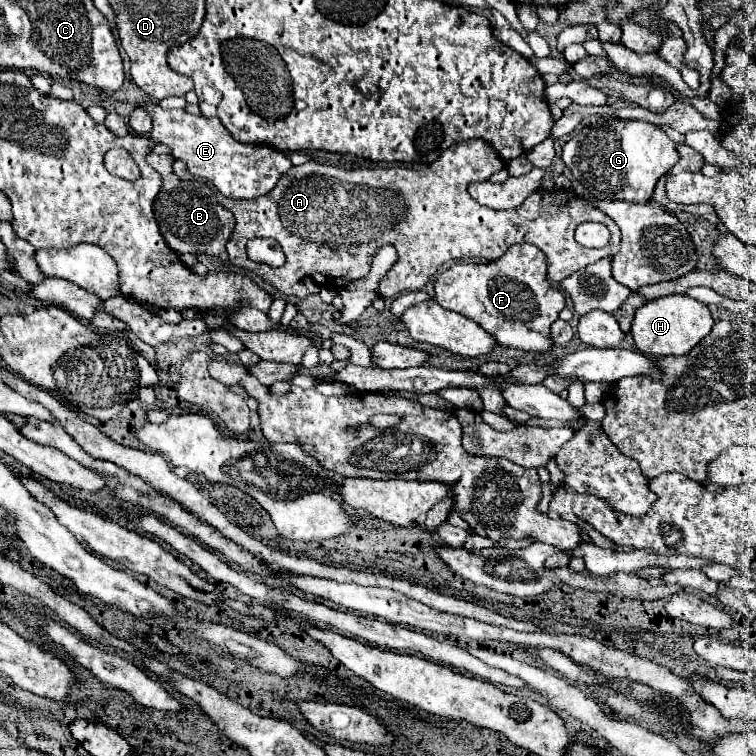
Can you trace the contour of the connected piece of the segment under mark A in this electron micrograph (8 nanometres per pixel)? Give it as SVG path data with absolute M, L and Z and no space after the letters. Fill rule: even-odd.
M473 139L473 141L461 141L461 143L453 145L453 147L449 147L437 161L433 161L431 165L427 165L425 169L419 169L419 171L415 171L415 169L405 169L405 167L389 167L389 169L387 169L387 167L383 167L383 169L343 169L343 167L335 167L335 165L319 165L319 163L315 163L315 161L305 163L305 165L299 165L299 167L291 167L289 173L285 173L285 177L281 177L281 181L275 185L273 193L267 193L265 197L257 197L257 199L249 199L249 201L237 201L237 199L229 199L229 197L223 197L223 195L217 197L219 203L235 215L235 229L233 229L233 235L231 235L231 239L229 239L229 243L227 243L229 261L235 263L235 265L239 265L239 267L245 267L245 269L255 271L255 273L261 275L267 283L273 283L281 293L285 293L286 296L292 296L293 292L299 295L299 283L301 283L303 277L313 277L315 283L319 283L319 285L323 285L323 287L327 287L327 289L335 289L335 291L341 289L343 285L347 285L347 281L363 279L363 277L369 273L371 259L373 259L375 251L377 251L381 245L391 243L391 245L397 247L399 259L397 259L397 263L391 267L391 271L385 275L385 279L381 281L381 285L379 285L379 295L381 295L381 297L399 297L403 291L417 291L417 289L421 289L421 287L437 273L437 269L439 269L443 263L455 263L455 261L459 261L459 259L463 259L463 257L481 257L481 259L487 259L487 261L495 261L495 259L499 259L499 257L501 257L511 245L515 245L515 243L531 243L531 245L537 245L537 247L549 257L549 265L553 267L553 281L557 281L557 283L563 281L565 277L569 277L573 271L585 269L589 263L595 263L595 261L599 261L601 257L613 257L613 255L619 251L619 243L621 243L621 241L619 241L617 223L613 223L613 219L607 217L605 213L601 213L599 209L595 209L595 207L591 207L591 205L585 205L585 201L581 201L583 197L575 195L573 191L565 191L565 189L561 189L561 191L535 191L535 193L531 193L531 195L525 199L525 203L523 203L521 207L517 207L517 209L513 209L513 211L495 211L495 209L489 209L489 207L479 205L477 201L473 201L473 199L469 197L469 193L467 193L469 183L488 180L491 173L500 171L504 167L504 161L501 157L495 155L493 147L489 147L485 141L477 141L477 139ZM391 195L401 197L401 203L405 205L405 207L403 207L403 213L401 213L399 217L395 217L393 223L391 223ZM583 221L603 223L603 225L611 231L611 241L609 241L609 245L603 247L603 249L585 249L585 247L581 247L581 245L573 239L573 233L575 233L575 227L577 227L579 223L583 223ZM253 237L271 237L271 239L275 239L275 241L283 247L283 251L285 251L285 257L287 257L285 265L283 265L283 267L273 268L267 267L267 265L263 265L263 263L251 261L251 259L247 257L247 253L245 253L245 245L247 245L247 241L253 239Z

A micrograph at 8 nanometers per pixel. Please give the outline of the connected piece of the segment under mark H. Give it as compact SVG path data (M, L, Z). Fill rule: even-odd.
M667 295L645 303L637 309L631 335L641 353L651 357L685 355L713 329L713 317L707 305L691 299L689 295Z

